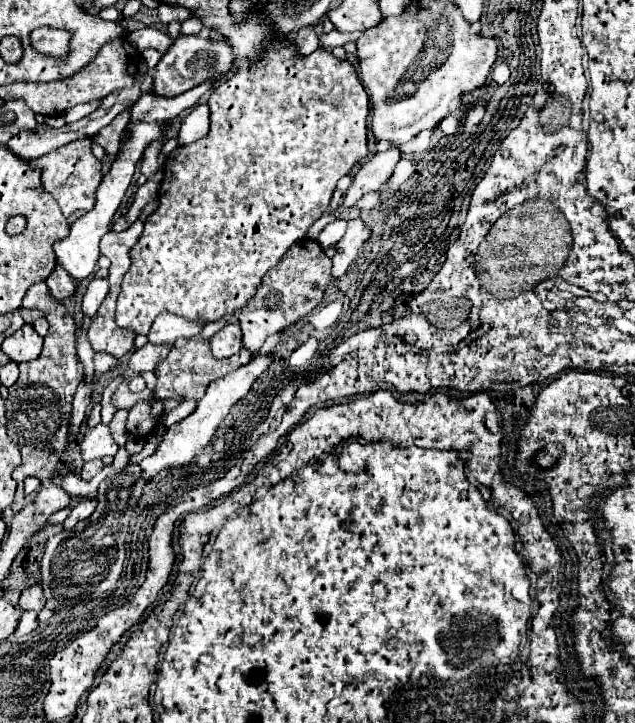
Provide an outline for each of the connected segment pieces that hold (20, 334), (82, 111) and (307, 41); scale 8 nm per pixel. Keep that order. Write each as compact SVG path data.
M24 324L18 332L14 332L12 336L8 336L2 342L2 350L14 362L34 360L34 358L38 358L40 350L42 350L42 336L38 336L38 332L34 330L32 324Z
M94 102L94 104L80 104L80 106L74 106L74 108L70 108L66 114L64 114L64 120L66 122L74 122L74 120L80 120L80 118L84 118L86 114L90 114L90 112L94 112L96 108L100 106L100 102Z
M320 24L300 28L300 32L298 32L298 40L296 40L298 50L300 50L302 54L310 54L310 52L314 52L314 48L320 46L320 38L318 38L318 36L320 36Z

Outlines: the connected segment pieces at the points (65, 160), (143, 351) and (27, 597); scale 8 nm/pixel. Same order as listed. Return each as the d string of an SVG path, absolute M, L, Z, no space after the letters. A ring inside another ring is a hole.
M78 138L66 146L60 146L54 152L42 156L42 158L28 162L30 168L40 170L44 190L50 196L54 196L54 200L58 202L58 206L66 218L70 214L74 214L76 210L90 212L94 208L94 194L102 182L102 170L100 170L100 162L92 156L90 144L92 144L90 138Z
M146 344L140 350L134 350L130 360L128 360L128 370L130 374L142 374L146 370L154 370L160 360L168 356L172 346L168 344Z
M32 584L28 586L26 590L22 590L22 596L20 596L20 606L24 610L42 610L44 606L44 594L42 594L42 588L38 584Z

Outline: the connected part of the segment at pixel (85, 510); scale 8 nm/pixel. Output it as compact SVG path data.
M86 498L86 500L78 502L78 504L72 508L70 516L64 520L64 528L68 528L68 530L74 528L76 522L88 518L88 516L94 512L94 508L96 508L96 500L92 500L92 498Z

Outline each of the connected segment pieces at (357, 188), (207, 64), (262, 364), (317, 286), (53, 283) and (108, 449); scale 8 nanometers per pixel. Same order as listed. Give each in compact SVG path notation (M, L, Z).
M390 146L386 152L376 152L368 162L364 162L360 172L354 176L352 186L344 194L344 206L354 206L364 194L378 190L378 186L392 176L398 160L398 146Z
M180 34L174 40L174 44L168 48L168 52L160 58L162 66L156 66L152 92L156 96L164 96L164 98L184 94L190 88L206 82L206 78L210 78L210 74L228 76L228 72L232 68L232 60L234 60L234 56L232 56L230 44L224 38L222 38L222 42L210 42L210 38L204 38L200 34L192 34L192 36Z
M270 354L258 356L258 358L254 358L250 364L238 368L236 372L226 374L226 376L216 378L214 382L210 382L210 386L206 388L204 398L198 402L196 410L194 410L190 416L186 416L182 422L172 424L172 426L166 430L166 434L162 436L162 440L158 442L156 452L150 454L148 458L144 458L144 460L140 462L140 466L142 466L142 470L144 470L144 478L152 480L156 474L160 474L160 472L164 472L164 470L170 470L170 468L178 468L178 466L188 464L206 444L210 444L210 440L212 440L212 436L214 436L218 424L226 418L226 414L230 412L230 408L250 392L252 382L270 366L270 362L272 362L272 356L270 356Z
M302 240L292 244L282 260L266 274L266 278L262 278L262 284L258 286L254 298L238 312L240 328L244 334L244 348L256 352L268 336L282 332L284 328L312 312L322 302L326 284L332 280L330 266L332 260L326 258L318 242Z
M56 264L56 268L52 270L50 278L46 278L46 284L50 286L50 294L52 294L56 300L68 298L68 296L72 296L74 290L76 290L74 284L72 284L72 280L70 280L70 276L68 276L68 272L66 272L60 264Z
M96 424L96 426L88 426L84 432L84 438L80 442L82 448L82 460L96 460L96 458L104 458L106 454L114 456L118 452L118 444L112 440L110 430L106 424Z

